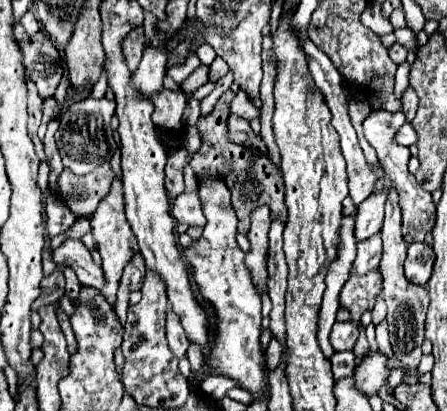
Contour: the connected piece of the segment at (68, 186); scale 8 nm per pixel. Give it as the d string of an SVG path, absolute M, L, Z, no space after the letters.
M109 162L101 164L101 168L95 168L85 176L75 176L65 168L57 180L57 190L75 216L91 216L97 204L109 192L113 176L115 174Z

